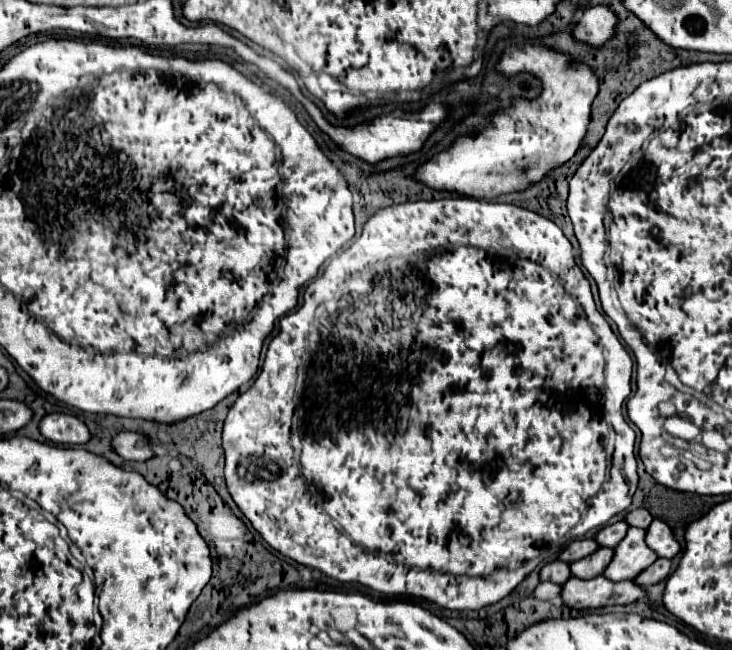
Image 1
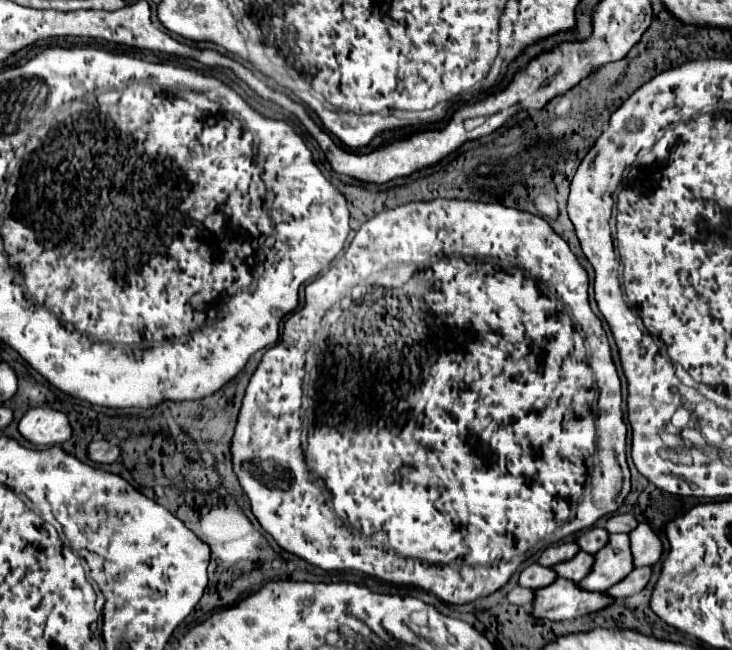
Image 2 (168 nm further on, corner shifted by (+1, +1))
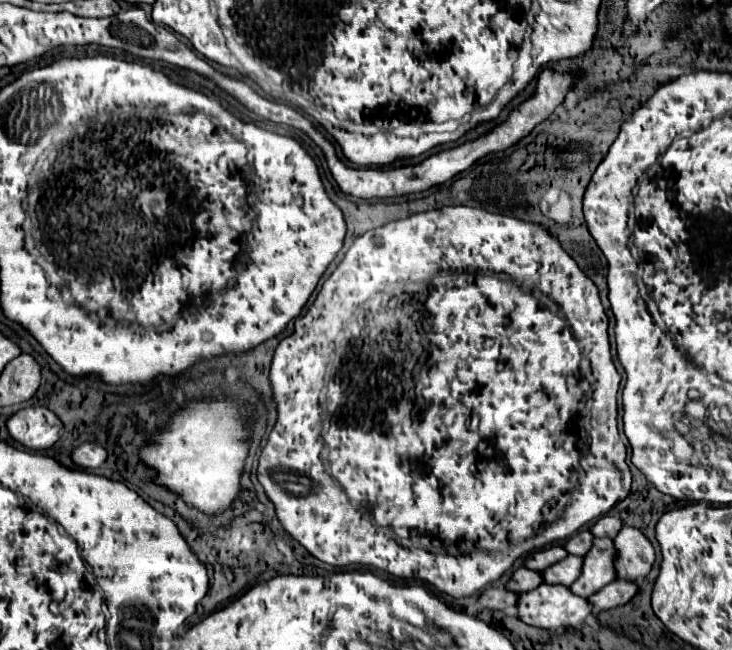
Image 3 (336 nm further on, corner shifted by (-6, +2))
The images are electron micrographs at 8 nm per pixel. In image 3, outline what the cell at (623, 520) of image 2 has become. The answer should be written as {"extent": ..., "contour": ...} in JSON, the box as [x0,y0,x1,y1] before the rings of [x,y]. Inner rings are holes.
{"extent":[591,516,623,538],"contour":[[[605,516],[601,520],[597,520],[597,524],[591,528],[591,532],[601,538],[601,536],[607,536],[607,538],[615,538],[619,534],[619,530],[623,528],[623,522],[621,518],[613,518],[613,516]]]}

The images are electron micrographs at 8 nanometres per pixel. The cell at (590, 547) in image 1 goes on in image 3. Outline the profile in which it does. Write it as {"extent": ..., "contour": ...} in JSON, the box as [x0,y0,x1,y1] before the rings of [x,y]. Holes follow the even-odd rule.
{"extent":[525,546,567,570],"contour":[[[551,546],[547,550],[541,550],[541,552],[533,552],[525,558],[525,566],[531,568],[531,570],[545,570],[557,562],[561,562],[563,558],[567,558],[567,550],[563,546]]]}

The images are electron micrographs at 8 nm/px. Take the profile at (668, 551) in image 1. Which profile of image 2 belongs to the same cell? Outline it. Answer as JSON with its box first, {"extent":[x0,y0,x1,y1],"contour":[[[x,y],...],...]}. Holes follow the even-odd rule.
{"extent":[630,523,662,567],"contour":[[[640,523],[636,529],[630,531],[630,547],[634,567],[650,567],[662,555],[662,543],[646,523]]]}

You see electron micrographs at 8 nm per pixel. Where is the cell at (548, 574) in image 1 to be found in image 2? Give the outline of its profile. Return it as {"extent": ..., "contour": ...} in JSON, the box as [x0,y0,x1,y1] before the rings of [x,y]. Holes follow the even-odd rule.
{"extent":[518,563,556,589],"contour":[[[534,563],[534,565],[528,565],[520,573],[518,585],[526,587],[526,589],[540,589],[544,585],[550,585],[554,579],[556,579],[556,573],[550,567],[542,567],[542,565]]]}

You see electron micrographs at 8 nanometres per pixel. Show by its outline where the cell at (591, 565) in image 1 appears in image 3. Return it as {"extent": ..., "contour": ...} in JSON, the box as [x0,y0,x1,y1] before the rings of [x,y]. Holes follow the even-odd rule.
{"extent":[541,556,583,586],"contour":[[[567,556],[559,564],[553,564],[551,568],[545,568],[541,572],[541,576],[547,584],[571,586],[579,578],[579,572],[583,572],[583,558],[581,556]]]}

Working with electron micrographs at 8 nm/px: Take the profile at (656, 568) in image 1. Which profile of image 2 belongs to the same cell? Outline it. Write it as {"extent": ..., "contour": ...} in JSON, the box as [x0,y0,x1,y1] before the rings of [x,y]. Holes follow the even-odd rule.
{"extent":[606,567,652,601],"contour":[[[640,567],[640,569],[634,569],[630,575],[626,575],[622,581],[618,581],[616,585],[612,585],[606,595],[612,597],[614,601],[620,601],[620,599],[626,599],[626,597],[632,597],[636,593],[640,593],[646,583],[650,581],[650,575],[652,575],[652,569],[650,567]]]}

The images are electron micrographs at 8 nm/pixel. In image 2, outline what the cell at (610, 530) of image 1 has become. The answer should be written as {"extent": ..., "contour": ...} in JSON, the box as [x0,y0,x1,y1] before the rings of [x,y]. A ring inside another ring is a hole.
{"extent":[576,527,608,555],"contour":[[[590,527],[588,531],[576,537],[576,545],[590,555],[598,553],[606,545],[606,541],[608,541],[608,533],[602,527]]]}

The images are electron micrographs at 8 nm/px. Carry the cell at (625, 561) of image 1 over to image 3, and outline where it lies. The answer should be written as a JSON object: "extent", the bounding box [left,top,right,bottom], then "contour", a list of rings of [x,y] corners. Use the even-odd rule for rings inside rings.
{"extent":[571,538,615,598],"contour":[[[597,538],[583,562],[583,574],[571,586],[577,596],[589,598],[603,586],[615,582],[615,542],[611,538]]]}

